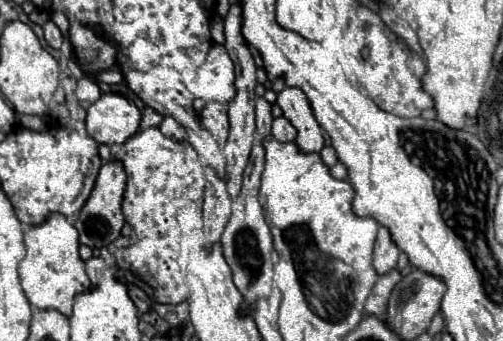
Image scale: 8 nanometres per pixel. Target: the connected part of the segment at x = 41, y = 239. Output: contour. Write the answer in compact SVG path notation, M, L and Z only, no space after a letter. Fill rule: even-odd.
M53 215L49 221L45 221L45 225L33 227L25 233L25 247L27 255L19 263L19 279L29 303L41 311L55 309L65 317L71 317L75 297L91 287L91 281L85 273L85 263L77 251L79 241L75 227L67 221L67 217Z

